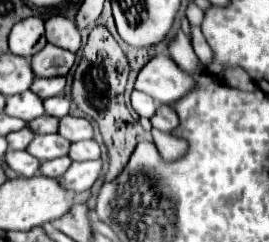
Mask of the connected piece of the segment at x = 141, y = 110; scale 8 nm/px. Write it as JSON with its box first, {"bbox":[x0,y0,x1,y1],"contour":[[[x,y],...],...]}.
{"bbox":[130,91,158,117],"contour":[[[132,91],[132,95],[130,95],[130,99],[132,99],[132,109],[140,115],[140,117],[152,117],[154,115],[154,111],[158,109],[158,103],[150,97],[150,95],[146,95],[146,93],[142,93],[142,91]]]}

